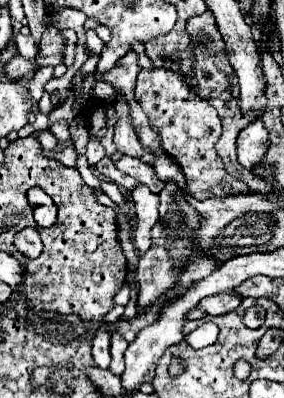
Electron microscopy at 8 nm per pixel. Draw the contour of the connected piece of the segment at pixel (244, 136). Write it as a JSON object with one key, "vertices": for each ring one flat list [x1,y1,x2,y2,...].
{"vertices":[[252,121,250,125,246,125,236,139,238,163,246,169,252,169,264,157,266,141,268,141,268,129,264,127,262,121]]}

